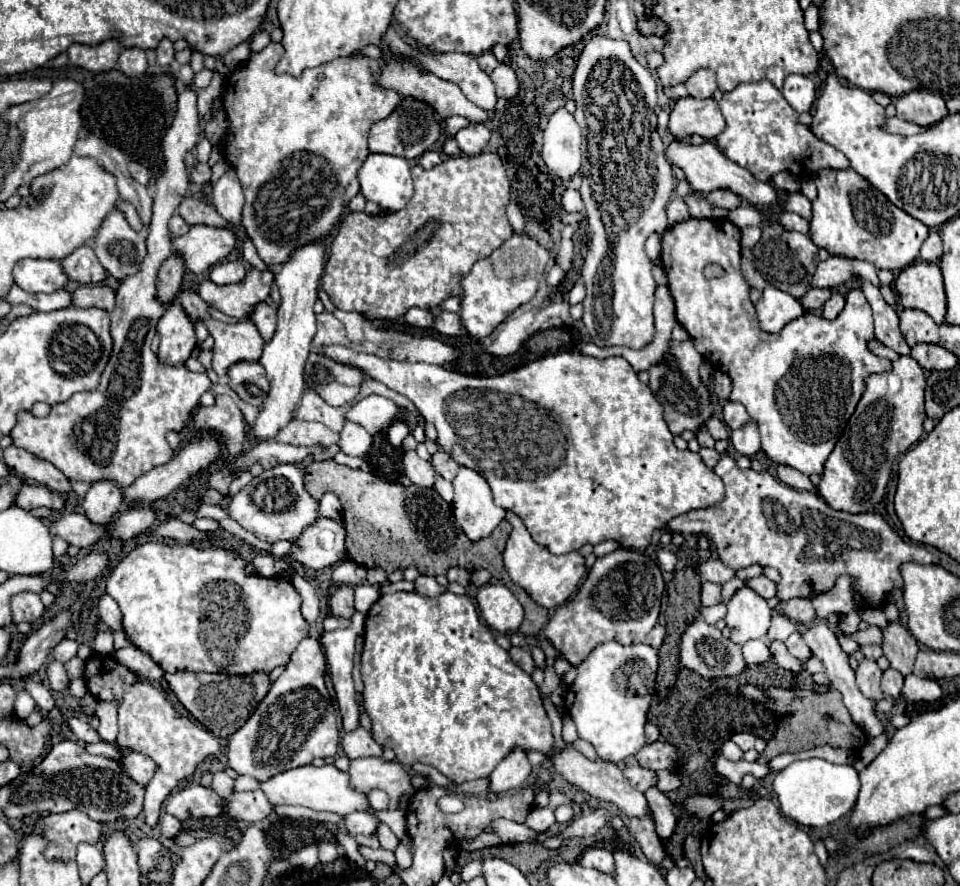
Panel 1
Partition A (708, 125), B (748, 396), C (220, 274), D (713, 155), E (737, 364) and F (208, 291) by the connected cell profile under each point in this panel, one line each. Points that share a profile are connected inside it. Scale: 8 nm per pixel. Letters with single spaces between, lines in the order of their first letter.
A
B E
C
D
F

